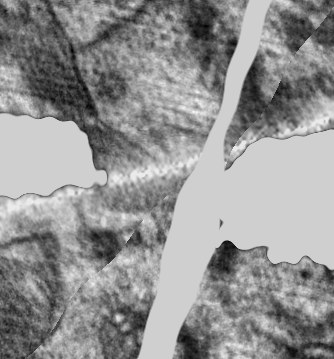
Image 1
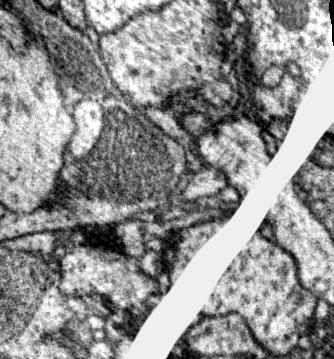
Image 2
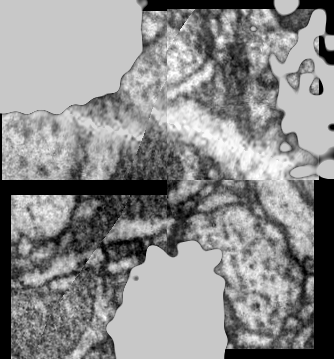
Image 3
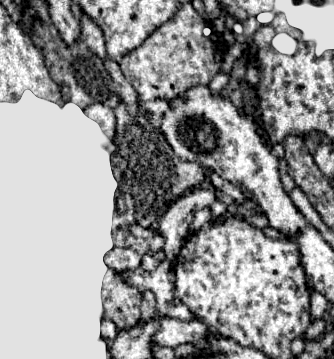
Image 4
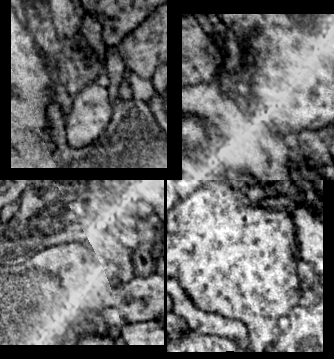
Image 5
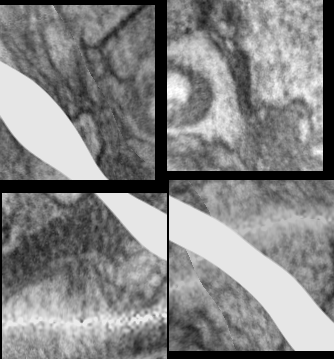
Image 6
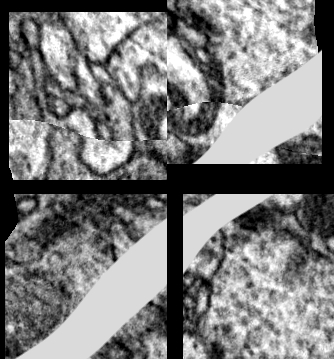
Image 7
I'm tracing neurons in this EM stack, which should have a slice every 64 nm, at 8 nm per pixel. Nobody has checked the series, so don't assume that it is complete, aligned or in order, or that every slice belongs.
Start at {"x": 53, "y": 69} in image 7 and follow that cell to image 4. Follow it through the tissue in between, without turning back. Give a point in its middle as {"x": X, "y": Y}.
{"x": 65, "y": 13}

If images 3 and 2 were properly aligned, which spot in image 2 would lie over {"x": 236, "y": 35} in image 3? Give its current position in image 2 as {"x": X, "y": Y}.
{"x": 245, "y": 39}

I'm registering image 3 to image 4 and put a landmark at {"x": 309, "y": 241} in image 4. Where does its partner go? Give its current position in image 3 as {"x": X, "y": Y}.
{"x": 303, "y": 221}

